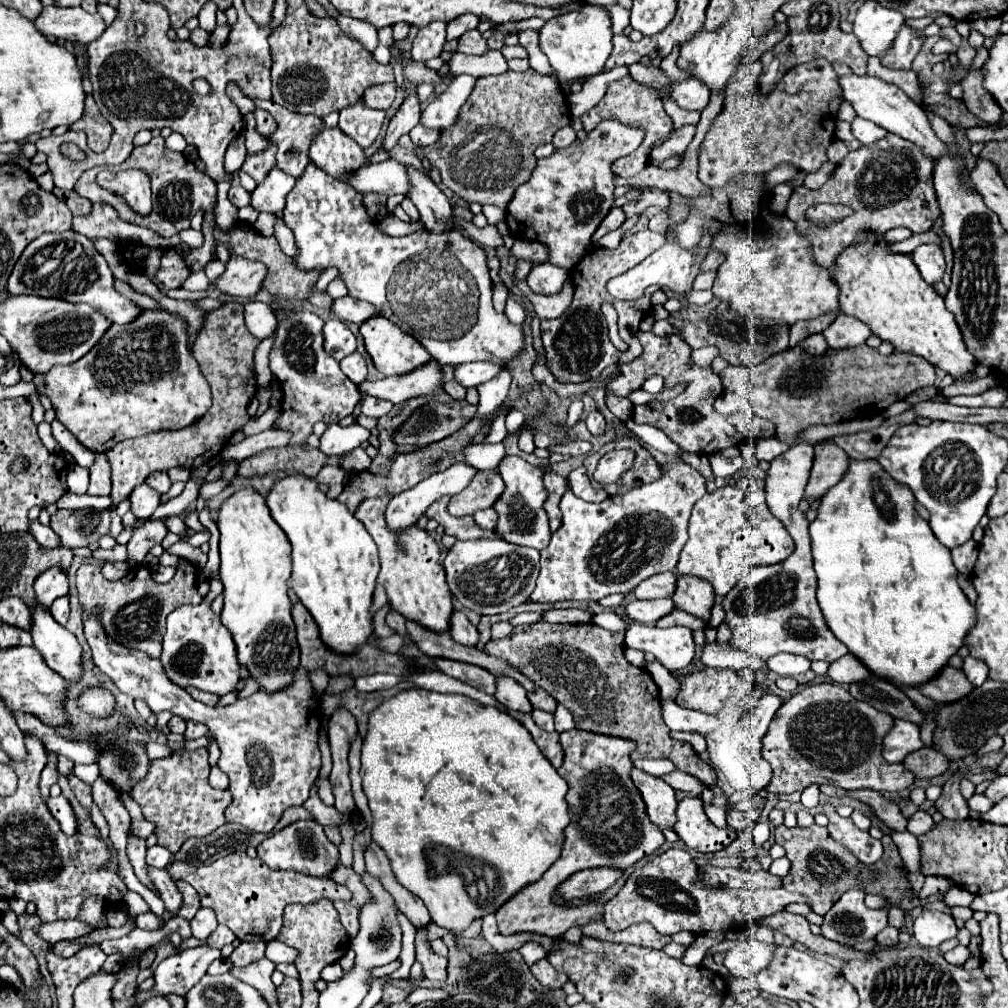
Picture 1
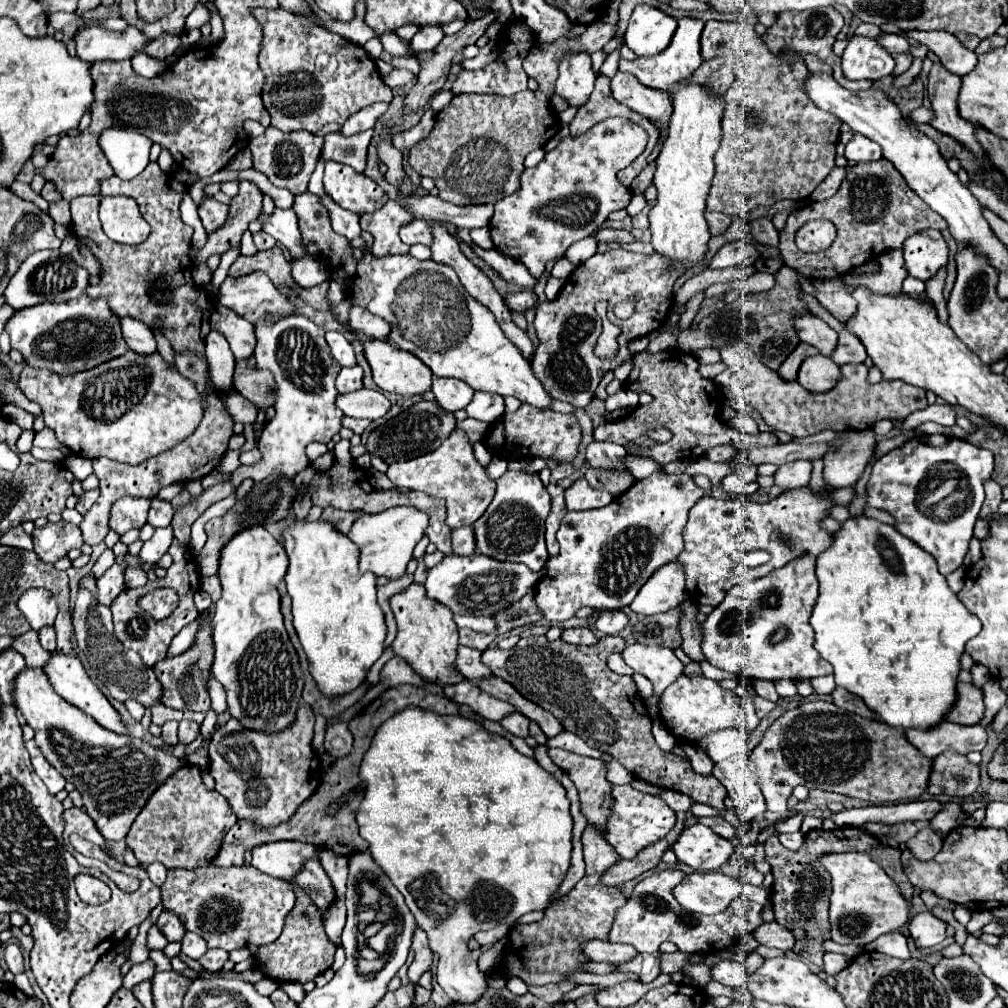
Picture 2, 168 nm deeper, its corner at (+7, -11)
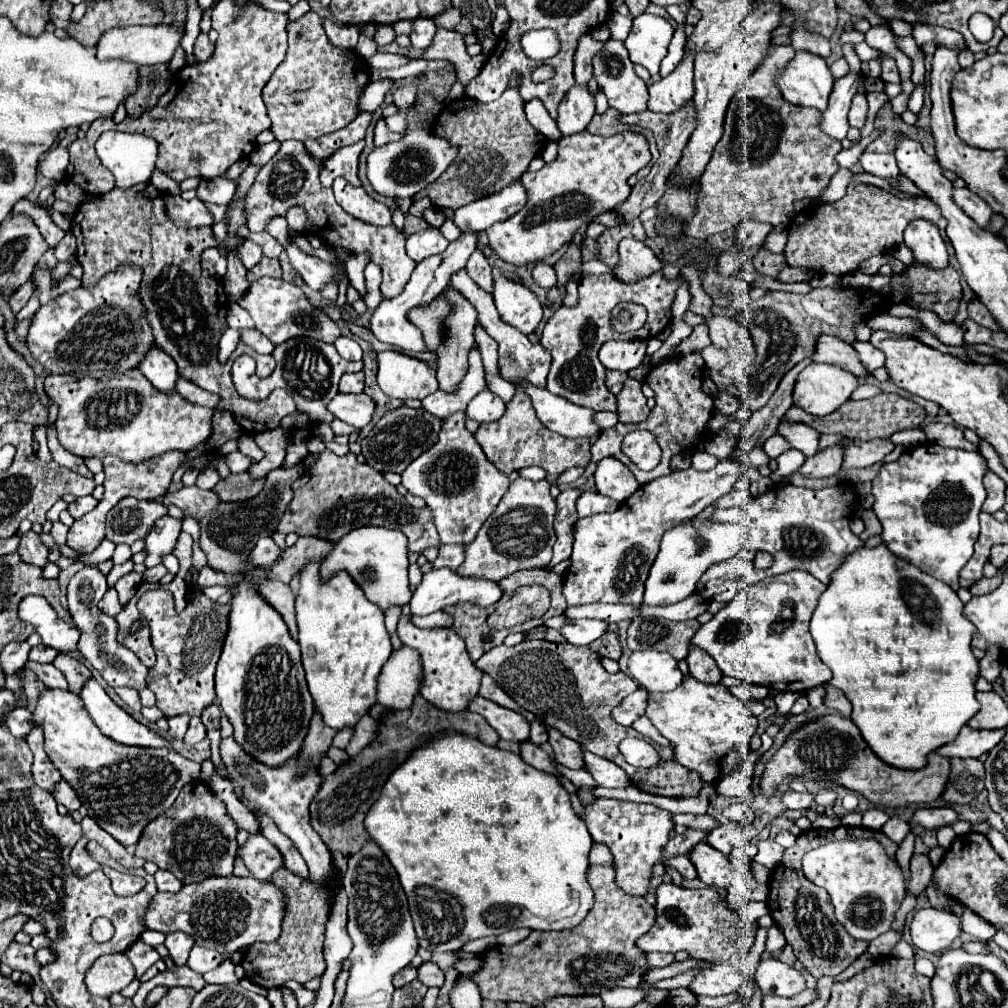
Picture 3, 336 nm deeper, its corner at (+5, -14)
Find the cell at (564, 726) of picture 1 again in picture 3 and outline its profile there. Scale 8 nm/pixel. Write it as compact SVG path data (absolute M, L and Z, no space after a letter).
M588 751L584 753L584 761L600 787L628 787L630 785L628 775L616 763L602 759L598 755L592 755Z

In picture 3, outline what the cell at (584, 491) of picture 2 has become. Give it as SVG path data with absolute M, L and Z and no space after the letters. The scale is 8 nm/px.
M582 493L576 507L578 507L580 517L590 517L590 515L604 513L604 511L608 511L608 513L616 511L620 507L620 503L610 497L600 495L600 493Z

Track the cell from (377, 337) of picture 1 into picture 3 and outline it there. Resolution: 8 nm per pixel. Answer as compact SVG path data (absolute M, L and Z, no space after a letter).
M398 351L378 353L378 385L388 397L402 401L424 399L438 389L434 367Z

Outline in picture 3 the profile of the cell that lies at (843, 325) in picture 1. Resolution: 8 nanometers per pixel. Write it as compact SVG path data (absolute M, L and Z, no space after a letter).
M856 341L856 343L852 343L852 345L854 345L854 349L858 351L862 363L864 363L870 371L874 371L874 369L878 369L878 367L884 365L886 357L884 357L882 351L878 351L874 345L870 345L870 343L860 343L860 341Z

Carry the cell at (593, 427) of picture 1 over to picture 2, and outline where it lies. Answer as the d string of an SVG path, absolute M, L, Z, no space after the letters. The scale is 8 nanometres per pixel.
M590 442L586 448L586 460L594 468L612 468L612 470L624 470L624 466L618 462L618 458L624 458L626 450L620 444L614 442Z

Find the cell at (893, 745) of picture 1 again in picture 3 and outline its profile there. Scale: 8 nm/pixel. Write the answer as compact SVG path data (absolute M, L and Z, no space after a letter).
M968 725L962 727L962 731L958 733L958 737L940 747L936 753L946 755L946 757L980 757L988 751L992 751L1004 737L1004 729L992 729L992 731L976 731L970 729Z

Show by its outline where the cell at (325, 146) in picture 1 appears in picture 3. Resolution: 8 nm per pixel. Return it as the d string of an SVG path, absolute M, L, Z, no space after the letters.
M336 179L332 189L338 205L352 217L376 227L386 227L392 223L390 209L384 203L374 201L364 191L364 187L350 187L350 183L346 183L344 179Z

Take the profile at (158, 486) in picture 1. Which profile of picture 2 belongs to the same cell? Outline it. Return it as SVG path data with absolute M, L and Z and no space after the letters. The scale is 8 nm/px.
M156 496L150 502L152 502L152 506L150 506L150 512L148 512L148 524L152 524L154 528L168 526L172 522L172 516L174 516L172 504L168 500L160 500Z

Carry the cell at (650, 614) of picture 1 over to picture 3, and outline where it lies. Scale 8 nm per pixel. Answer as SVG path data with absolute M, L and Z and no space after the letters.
M578 619L578 621L568 621L562 625L558 631L564 637L564 641L572 645L590 645L598 637L602 637L608 629L606 621L598 619Z

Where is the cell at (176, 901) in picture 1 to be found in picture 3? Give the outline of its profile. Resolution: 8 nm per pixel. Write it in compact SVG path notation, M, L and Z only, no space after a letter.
M170 933L166 935L168 953L176 965L186 965L186 959L190 955L190 947L194 947L194 939L186 933Z

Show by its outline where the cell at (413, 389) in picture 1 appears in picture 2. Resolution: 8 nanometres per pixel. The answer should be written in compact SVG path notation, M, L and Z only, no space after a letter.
M360 388L352 394L340 394L336 398L336 406L346 416L378 420L378 418L386 416L386 412L390 410L390 400L384 400L384 394L380 390Z

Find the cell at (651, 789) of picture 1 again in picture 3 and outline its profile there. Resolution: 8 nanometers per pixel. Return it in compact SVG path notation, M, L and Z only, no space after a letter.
M596 797L590 805L584 805L582 821L586 823L594 843L602 843L610 849L618 887L628 895L644 897L650 889L652 869L660 863L662 851L670 839L668 835L674 827L674 823L670 821L670 813L658 809L656 805Z

